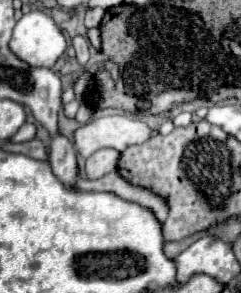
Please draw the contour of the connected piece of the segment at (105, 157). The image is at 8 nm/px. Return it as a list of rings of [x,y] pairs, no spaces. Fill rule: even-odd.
[[[100,149],[86,159],[86,175],[88,179],[100,179],[110,171],[116,171],[120,153],[116,149]]]

